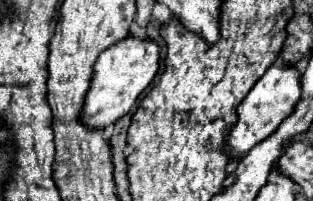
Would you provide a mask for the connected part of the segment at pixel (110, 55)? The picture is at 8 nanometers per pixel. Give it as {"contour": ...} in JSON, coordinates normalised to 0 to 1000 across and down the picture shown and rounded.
{"contour":[[[415,169],[358,219],[351,239],[339,239],[300,318],[294,418],[268,498],[262,607],[281,627],[339,637],[345,617],[383,597],[396,567],[422,547],[441,478],[479,428],[505,338],[511,338],[511,219],[479,189],[435,189]]]}

